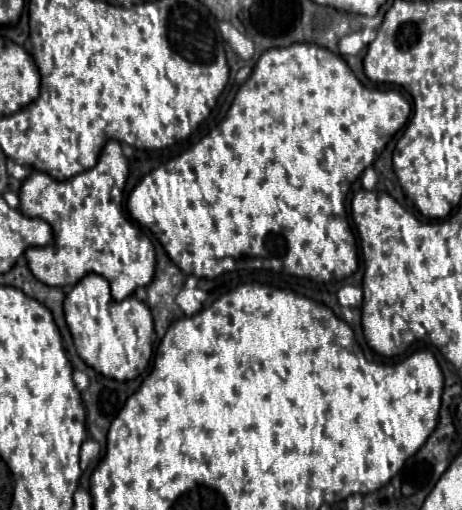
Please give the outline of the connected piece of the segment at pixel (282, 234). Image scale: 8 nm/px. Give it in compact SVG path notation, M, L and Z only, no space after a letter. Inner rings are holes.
M296 42L294 46L266 50L258 58L252 74L238 88L234 102L230 110L226 112L226 118L216 128L212 128L204 138L200 138L194 146L190 146L186 152L168 160L156 170L148 172L130 192L126 208L136 222L146 226L148 230L154 230L154 236L160 240L160 244L164 246L172 262L186 274L192 274L198 278L216 278L224 272L236 270L238 260L254 256L254 258L266 260L272 270L284 270L288 274L302 276L302 278L314 278L320 282L342 280L350 276L352 272L356 272L358 268L357 241L346 220L346 212L344 212L344 198L346 198L348 186L378 158L378 154L388 144L388 140L407 124L411 113L410 103L398 90L378 90L378 88L362 86L360 80L354 76L354 72L348 68L346 60L322 46L314 46L308 42Z

